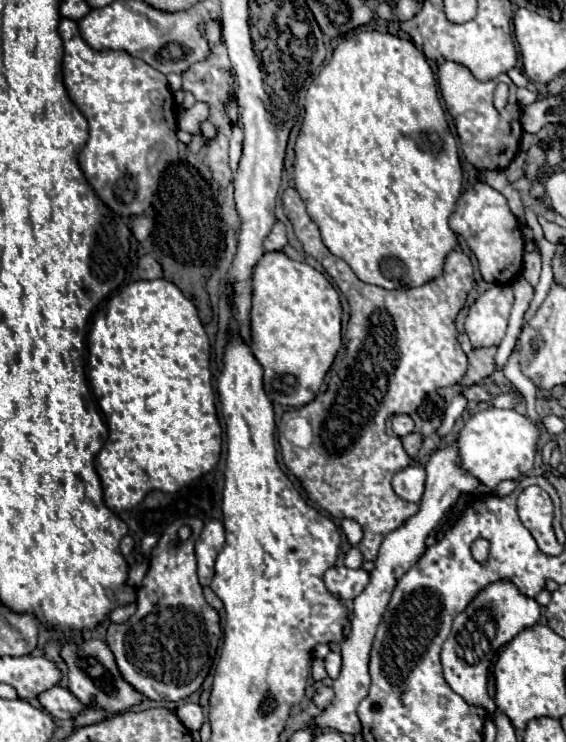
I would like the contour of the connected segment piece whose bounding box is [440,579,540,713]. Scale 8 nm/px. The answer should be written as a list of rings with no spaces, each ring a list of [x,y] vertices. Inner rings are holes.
[[[506,579],[488,583],[488,587],[478,591],[478,595],[468,603],[468,607],[454,619],[452,633],[442,645],[440,657],[448,685],[470,705],[480,705],[488,713],[496,711],[494,701],[488,697],[486,691],[490,661],[492,657],[496,657],[496,651],[506,645],[506,641],[514,639],[522,629],[536,625],[538,617],[540,605],[536,603],[536,599],[524,595],[514,583],[508,583]]]

